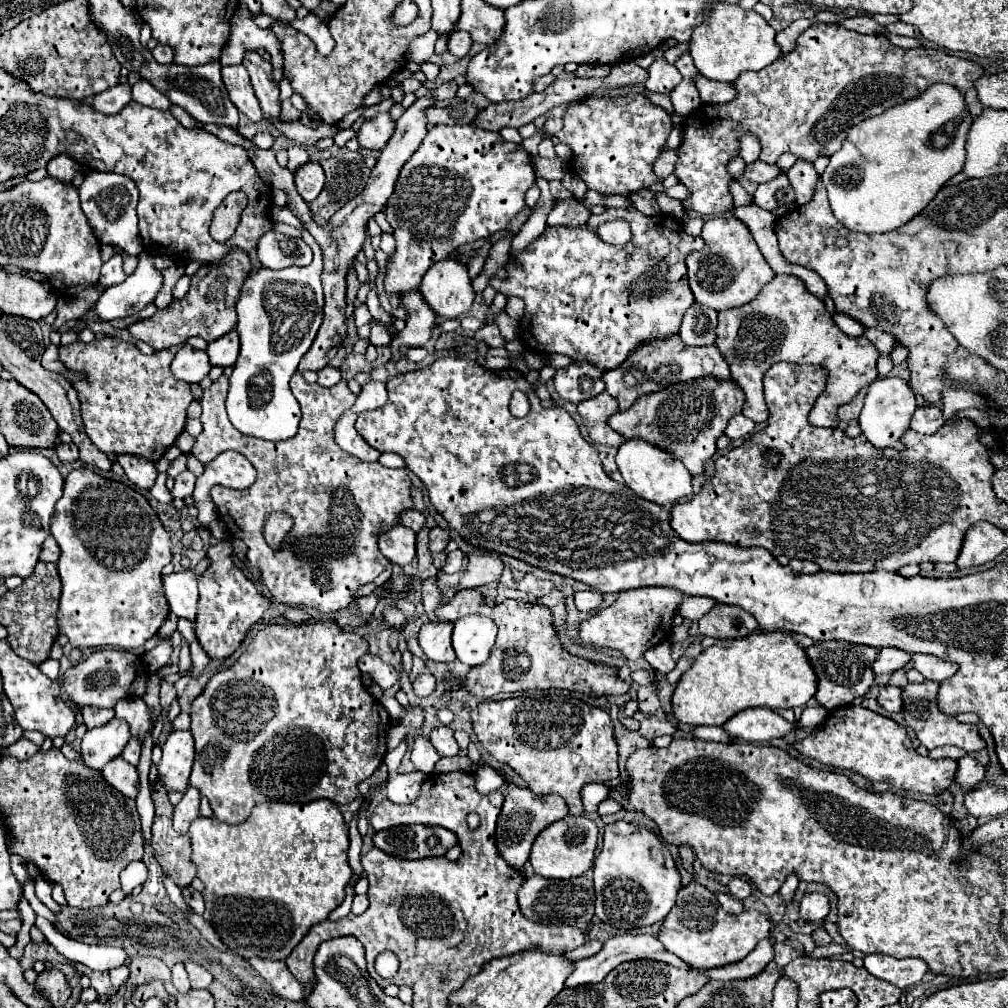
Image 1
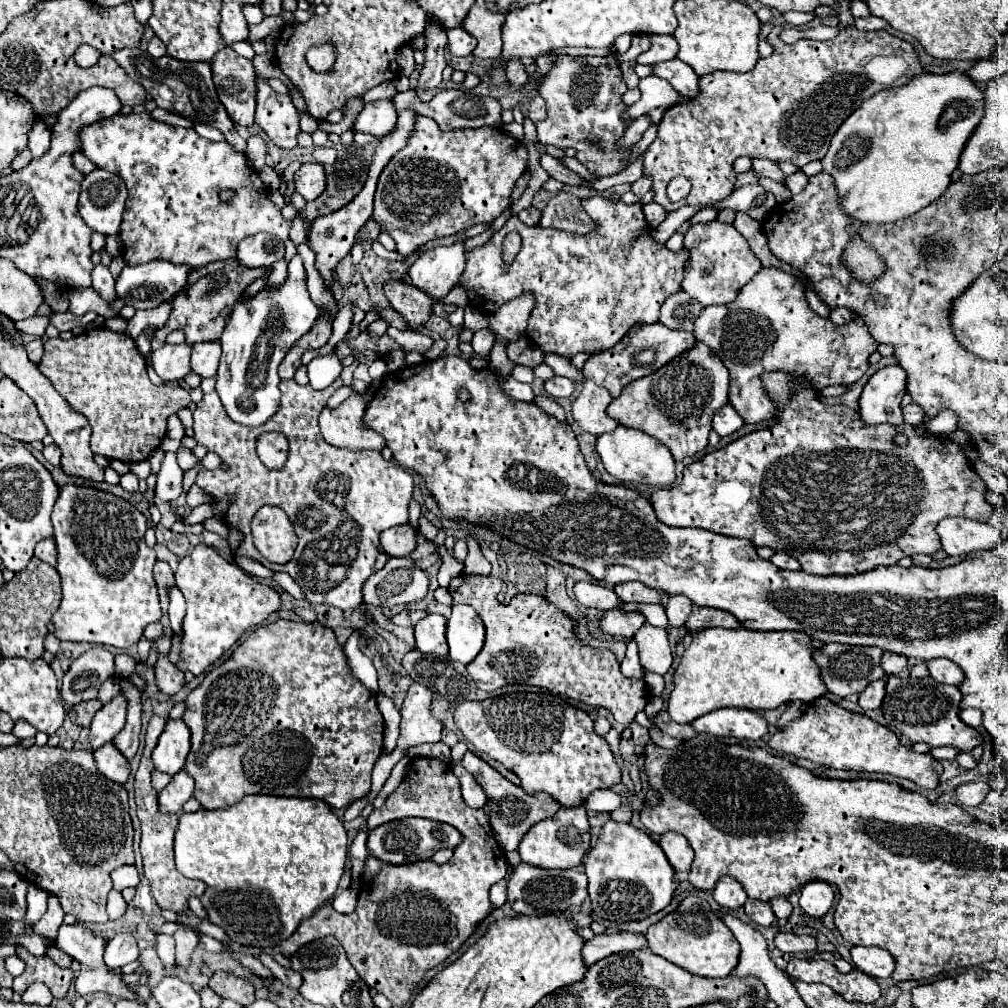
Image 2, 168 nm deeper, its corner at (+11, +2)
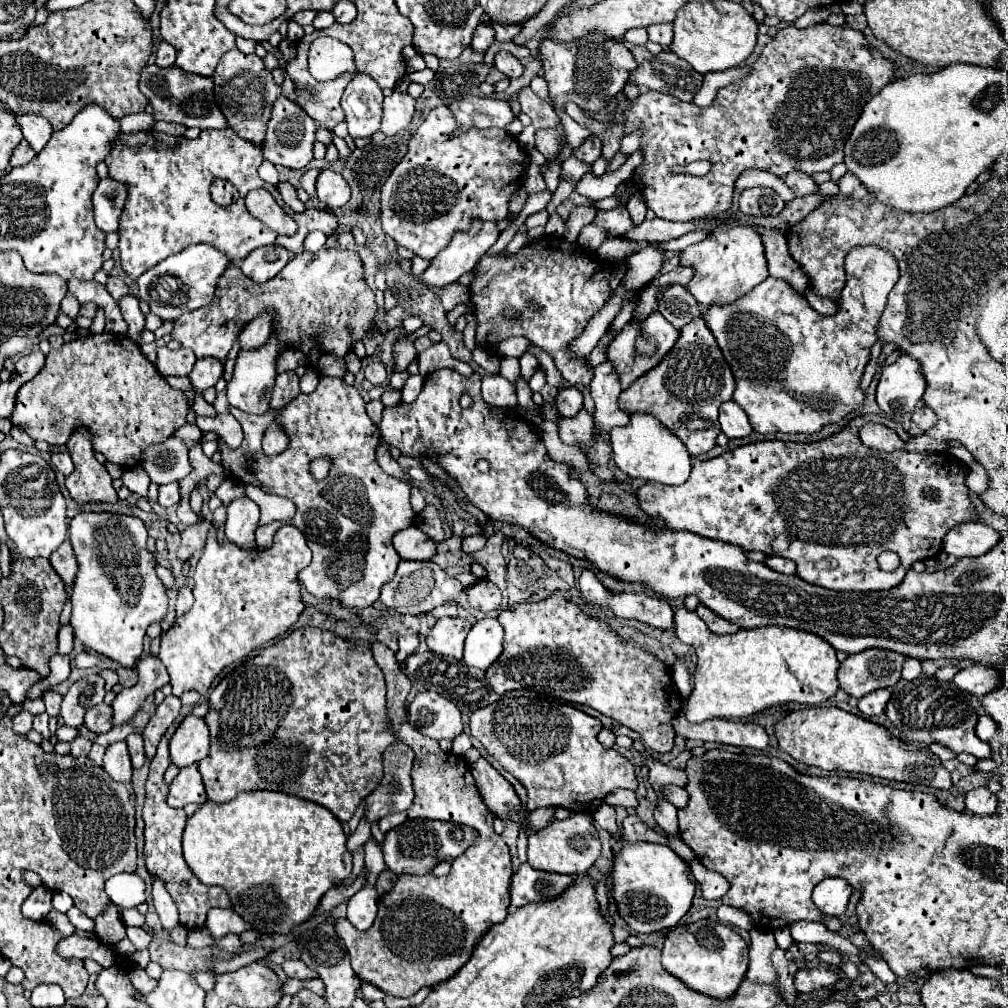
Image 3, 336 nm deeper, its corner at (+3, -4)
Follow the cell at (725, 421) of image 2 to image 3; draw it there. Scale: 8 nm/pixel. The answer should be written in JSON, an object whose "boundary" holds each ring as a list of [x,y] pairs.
{"boundary":[[[726,401],[720,405],[720,427],[728,439],[748,437],[752,433],[748,415],[734,401]]]}

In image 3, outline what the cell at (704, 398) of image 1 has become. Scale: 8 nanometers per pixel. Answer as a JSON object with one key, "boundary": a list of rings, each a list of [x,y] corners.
{"boundary":[[[694,319],[682,327],[680,339],[662,363],[620,393],[620,409],[626,413],[654,415],[684,443],[690,457],[698,457],[716,445],[716,437],[720,433],[718,407],[732,399],[734,389],[734,375],[726,365],[716,339],[704,319]]]}

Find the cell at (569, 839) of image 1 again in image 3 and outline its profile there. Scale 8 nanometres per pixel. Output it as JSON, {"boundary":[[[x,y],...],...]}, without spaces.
{"boundary":[[[574,813],[562,821],[554,819],[542,831],[530,835],[528,839],[528,863],[540,871],[566,873],[566,875],[584,875],[594,861],[600,857],[598,831],[594,819],[588,813]]]}

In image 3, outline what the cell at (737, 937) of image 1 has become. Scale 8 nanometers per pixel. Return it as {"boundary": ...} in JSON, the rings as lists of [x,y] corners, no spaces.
{"boundary":[[[698,919],[696,923],[674,929],[674,935],[666,935],[662,965],[688,987],[714,999],[728,999],[748,971],[748,945],[732,927],[710,919]]]}

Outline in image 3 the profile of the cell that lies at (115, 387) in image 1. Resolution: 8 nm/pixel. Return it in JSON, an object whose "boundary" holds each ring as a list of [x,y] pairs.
{"boundary":[[[92,333],[64,343],[60,349],[50,349],[42,371],[24,383],[16,395],[16,407],[12,413],[12,425],[26,431],[34,441],[46,441],[50,445],[64,445],[74,427],[84,425],[94,435],[94,449],[102,453],[110,463],[122,467],[138,465],[140,453],[150,443],[162,443],[178,427],[186,423],[188,399],[180,389],[168,385],[168,381],[156,371],[156,367],[142,355],[140,345],[128,335]]]}

